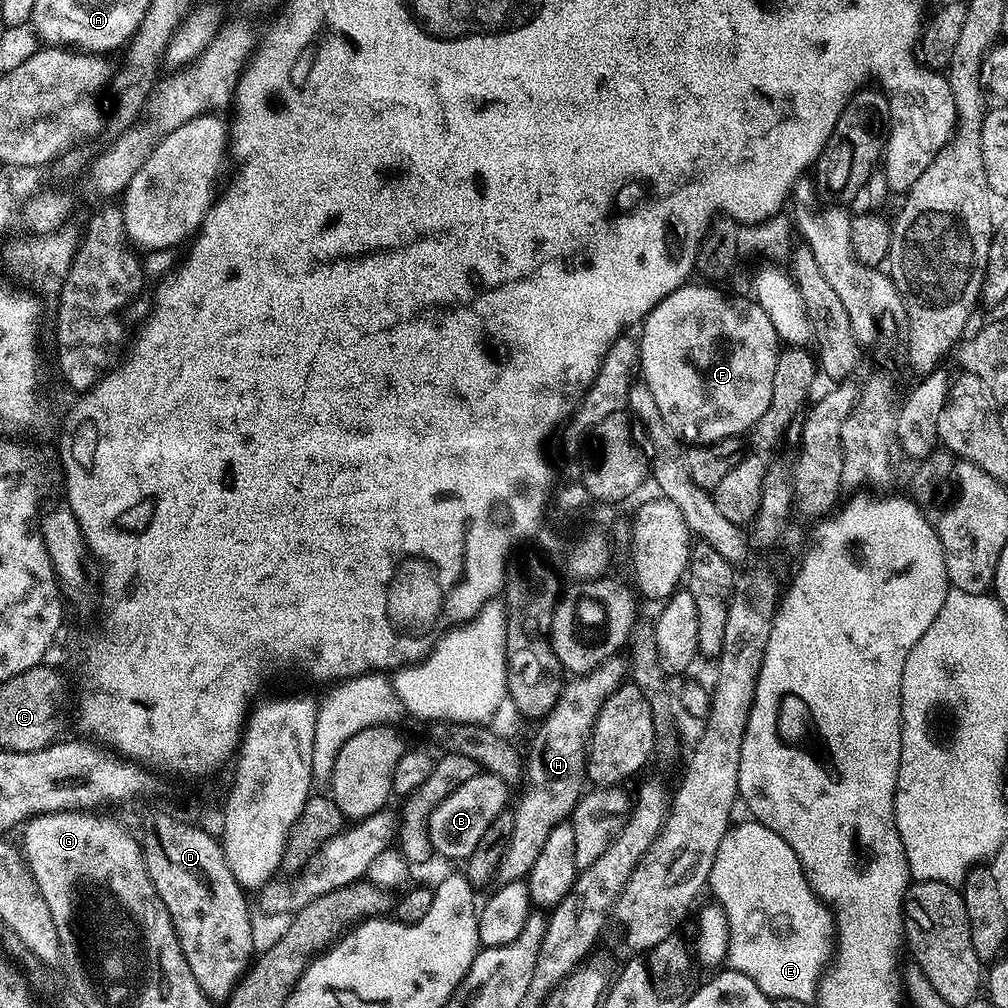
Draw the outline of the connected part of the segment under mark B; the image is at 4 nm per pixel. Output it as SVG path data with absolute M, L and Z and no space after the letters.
M485 772L475 775L460 786L450 798L446 798L445 802L435 808L434 814L428 819L428 833L433 851L452 860L467 861L494 818L507 809L508 788L507 781L500 776Z

